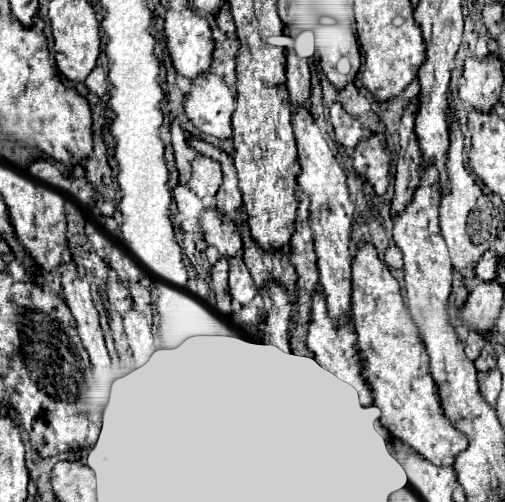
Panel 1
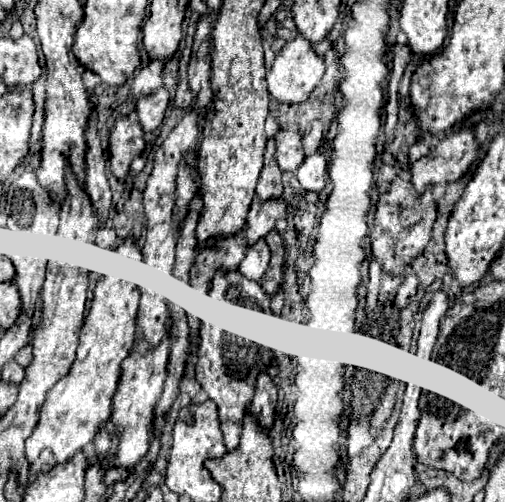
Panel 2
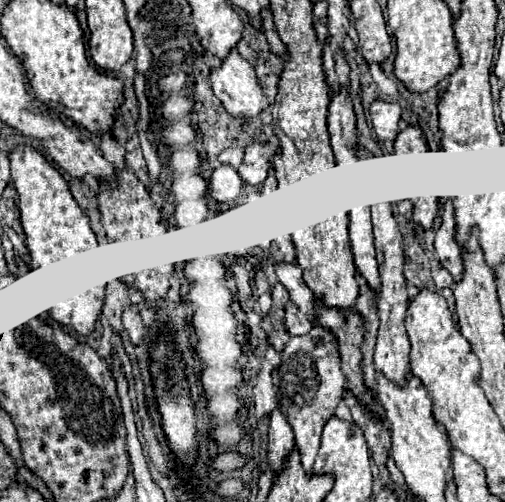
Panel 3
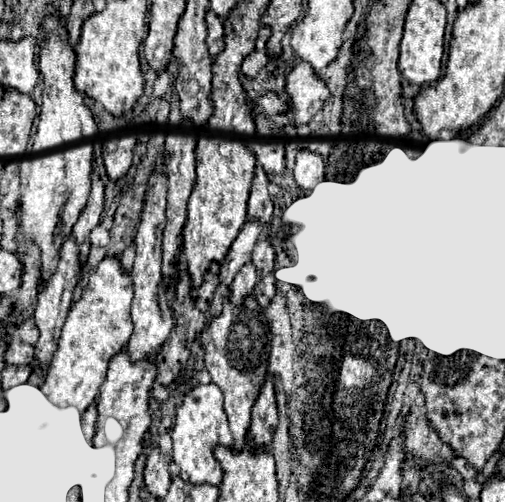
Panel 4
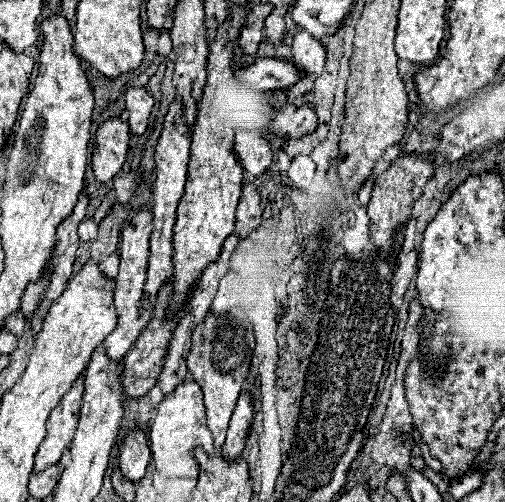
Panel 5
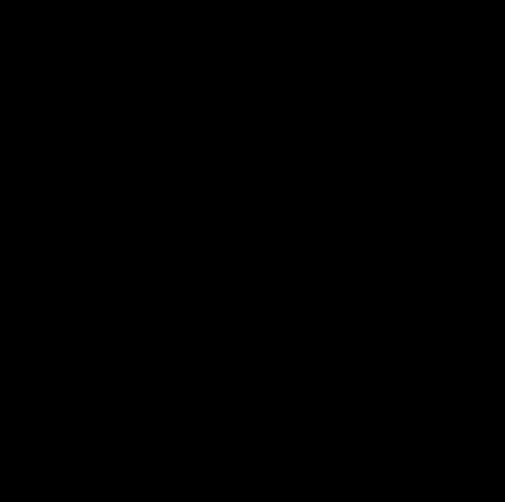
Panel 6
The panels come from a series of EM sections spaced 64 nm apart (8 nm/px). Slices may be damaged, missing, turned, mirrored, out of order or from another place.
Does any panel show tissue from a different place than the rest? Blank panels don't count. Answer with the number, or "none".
none

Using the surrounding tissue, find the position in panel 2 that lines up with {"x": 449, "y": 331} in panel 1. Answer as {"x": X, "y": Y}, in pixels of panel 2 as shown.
{"x": 47, "y": 339}

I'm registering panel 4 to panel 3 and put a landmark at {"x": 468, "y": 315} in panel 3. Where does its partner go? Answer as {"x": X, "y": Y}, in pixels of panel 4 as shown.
{"x": 74, "y": 279}

